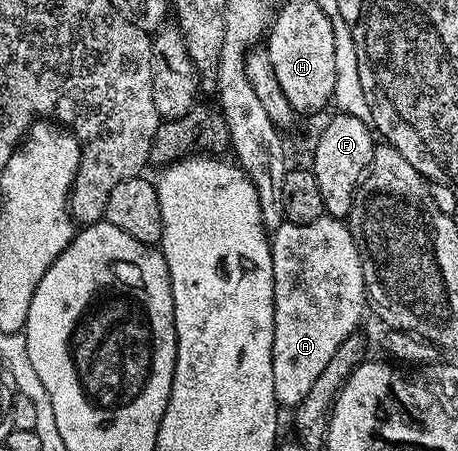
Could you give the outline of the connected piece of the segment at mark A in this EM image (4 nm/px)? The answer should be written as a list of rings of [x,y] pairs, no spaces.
[[[324,217],[317,221],[309,221],[309,225],[297,225],[296,223],[280,222],[280,227],[270,236],[271,256],[273,257],[273,281],[275,282],[275,324],[273,325],[273,393],[280,408],[294,409],[299,406],[305,397],[309,397],[309,389],[317,381],[317,377],[328,374],[331,362],[339,351],[339,346],[346,344],[351,334],[360,330],[359,322],[363,319],[363,307],[368,306],[367,290],[365,289],[365,277],[363,276],[363,262],[359,256],[359,247],[351,235],[346,222],[341,219]]]

